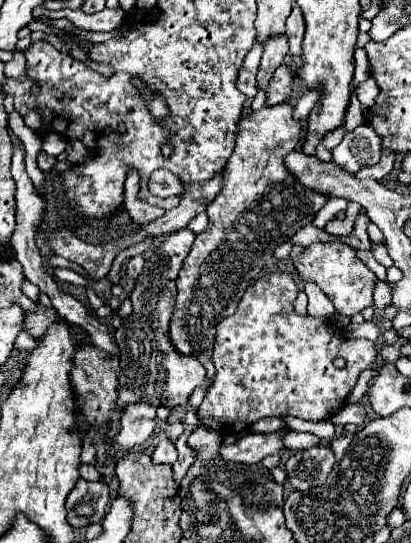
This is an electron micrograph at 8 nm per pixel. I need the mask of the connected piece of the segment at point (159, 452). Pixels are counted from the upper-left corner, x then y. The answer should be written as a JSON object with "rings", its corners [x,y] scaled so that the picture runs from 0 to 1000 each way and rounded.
{"rings":[[[394,810],[370,832],[375,855],[423,855],[428,847],[433,847],[433,832],[428,832],[428,821],[414,810]]]}

